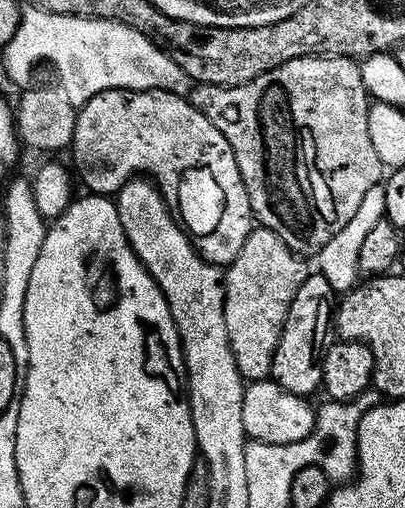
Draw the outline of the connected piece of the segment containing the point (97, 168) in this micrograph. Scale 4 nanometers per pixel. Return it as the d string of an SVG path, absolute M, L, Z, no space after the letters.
M106 90L105 92L97 92L97 96L93 96L89 101L78 107L69 147L70 154L72 160L75 161L74 173L77 178L77 173L79 173L80 180L91 189L88 191L95 196L114 196L119 193L120 188L126 182L136 176L146 176L154 182L158 186L167 207L177 215L177 221L182 226L183 231L187 233L187 239L195 245L197 253L207 262L212 262L220 268L226 268L231 265L231 262L237 256L237 252L241 252L241 248L245 248L245 240L253 228L253 215L249 204L249 192L241 180L241 172L237 168L233 148L229 144L229 140L225 140L225 136L221 136L219 129L184 95L174 94L168 90Z

